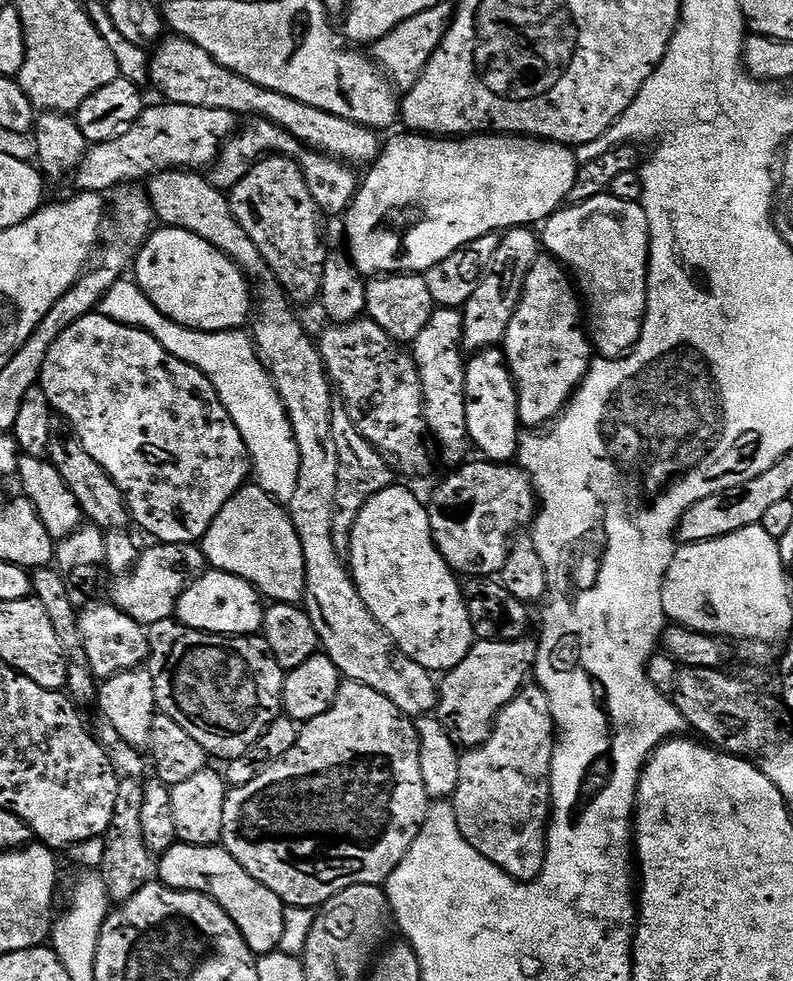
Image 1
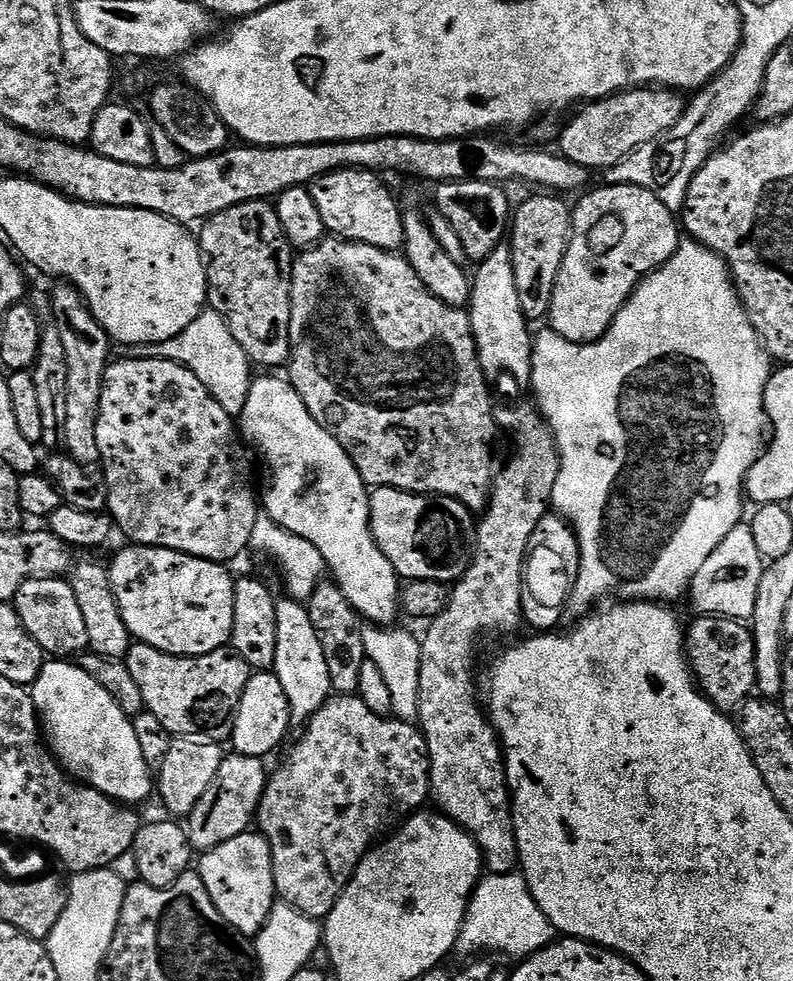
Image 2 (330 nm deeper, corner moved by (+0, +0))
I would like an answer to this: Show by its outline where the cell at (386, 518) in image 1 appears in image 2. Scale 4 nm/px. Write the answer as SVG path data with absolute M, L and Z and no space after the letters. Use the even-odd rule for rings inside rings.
M260 374L255 377L250 386L250 390L246 394L246 406L242 410L242 414L238 418L238 432L241 437L249 445L260 451L260 456L264 459L264 464L273 472L272 489L268 492L268 508L266 504L266 514L275 524L281 524L290 534L298 534L298 538L306 538L306 542L311 542L314 547L322 554L325 569L330 573L331 579L342 590L342 594L346 594L346 598L350 602L350 606L354 606L354 610L359 612L361 617L369 625L372 626L392 626L397 623L396 615L401 615L400 606L400 589L402 581L396 575L394 566L390 566L390 558L386 558L386 554L382 554L382 550L378 546L376 536L372 533L372 502L370 499L369 485L365 484L362 474L358 474L358 470L354 466L354 462L346 454L346 450L342 450L340 443L333 438L327 430L322 426L318 426L318 422L310 414L310 410L306 410L306 402L302 402L302 398L296 393L296 389L292 387L287 379L279 380L276 374Z

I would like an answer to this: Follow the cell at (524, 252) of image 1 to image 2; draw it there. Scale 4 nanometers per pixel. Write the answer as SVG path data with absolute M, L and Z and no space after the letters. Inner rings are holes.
M536 194L532 196L520 209L515 209L510 220L510 243L514 258L514 279L518 286L518 298L522 301L522 310L529 321L543 321L550 310L550 298L554 294L554 282L558 278L558 270L564 261L568 249L568 240L572 236L572 208L564 205L559 195Z

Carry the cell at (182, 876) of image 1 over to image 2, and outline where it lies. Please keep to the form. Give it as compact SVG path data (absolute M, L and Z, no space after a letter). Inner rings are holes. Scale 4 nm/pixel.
M256 830L238 834L238 838L230 838L230 842L222 842L222 846L214 846L214 850L203 853L198 860L198 871L206 886L206 894L210 894L214 906L218 906L218 914L222 914L222 918L226 918L226 922L230 922L230 926L234 926L234 930L238 930L243 936L259 936L270 918L272 907L278 903L270 842L266 842L266 838Z

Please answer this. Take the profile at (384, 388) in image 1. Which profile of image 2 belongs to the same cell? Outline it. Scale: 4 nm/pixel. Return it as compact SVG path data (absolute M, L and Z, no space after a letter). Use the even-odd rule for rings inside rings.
M325 238L319 244L315 244L313 248L303 249L293 259L292 289L290 290L290 354L288 355L286 372L289 372L287 375L290 377L292 387L296 389L296 393L302 398L302 402L306 402L306 410L310 410L310 414L316 419L318 426L322 426L327 430L340 443L342 450L346 450L346 454L354 462L358 474L362 474L365 484L371 486L373 489L400 488L403 492L415 492L421 496L449 496L458 502L462 502L473 514L483 513L489 502L491 502L492 489L498 475L498 463L496 464L496 456L492 453L492 443L495 442L496 436L498 437L498 429L496 426L496 412L494 411L494 407L492 408L492 392L488 389L490 380L489 377L485 376L480 365L480 359L476 353L472 323L464 308L455 308L438 298L434 298L434 294L430 294L430 290L422 282L422 278L418 278L418 274L414 274L414 266L410 266L408 259L401 255L400 252L387 252L378 246L366 246L362 242L354 242L353 240Z

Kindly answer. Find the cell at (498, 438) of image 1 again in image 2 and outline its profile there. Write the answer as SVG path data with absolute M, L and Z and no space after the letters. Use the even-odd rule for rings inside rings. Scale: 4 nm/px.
M505 242L497 246L494 254L475 265L476 273L471 273L472 299L466 311L472 323L472 333L476 343L476 353L485 376L513 376L516 380L531 381L532 345L534 332L530 321L522 310L518 298L518 286L514 279L514 258L512 245Z

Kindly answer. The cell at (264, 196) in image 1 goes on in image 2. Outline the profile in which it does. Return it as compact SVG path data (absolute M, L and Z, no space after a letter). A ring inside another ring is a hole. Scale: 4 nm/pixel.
M266 200L242 202L238 206L230 206L230 210L214 214L203 221L201 228L204 229L198 232L198 239L208 269L207 307L223 318L230 334L234 334L234 342L242 346L253 365L261 364L264 370L283 369L290 354L290 290L294 249L282 230L282 222L278 222L275 207Z

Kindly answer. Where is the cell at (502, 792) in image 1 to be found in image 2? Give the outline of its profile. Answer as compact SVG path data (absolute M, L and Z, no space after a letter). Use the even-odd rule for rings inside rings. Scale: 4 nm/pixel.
M531 403L520 404L517 408L504 408L496 412L496 426L501 433L508 435L508 444L512 447L512 453L508 456L508 465L499 469L495 485L492 489L492 500L487 508L484 509L478 520L476 530L476 547L472 554L472 564L466 570L462 579L455 581L451 585L448 593L448 605L442 614L438 614L427 625L428 633L420 640L422 650L422 670L418 674L418 686L420 687L420 697L418 706L420 707L420 719L418 727L423 732L428 743L428 761L432 767L432 782L430 785L430 796L434 801L435 807L439 809L448 819L454 821L464 832L467 832L470 839L480 847L480 859L483 867L494 876L511 876L519 869L520 855L518 854L518 838L514 834L514 818L512 817L512 794L508 790L508 779L504 769L504 749L500 747L500 738L495 730L492 729L492 722L488 719L485 709L482 707L482 700L476 697L476 684L472 681L472 639L485 628L488 632L512 632L524 620L524 603L522 602L522 582L524 581L524 561L528 558L528 547L530 546L530 534L538 527L538 522L549 515L554 486L558 482L560 473L560 452L556 449L556 440L553 439L548 425L545 424L543 416Z

